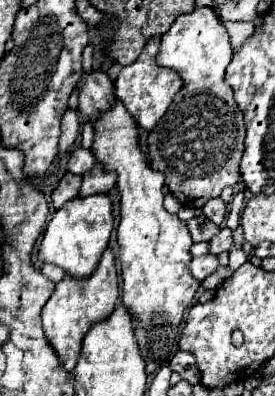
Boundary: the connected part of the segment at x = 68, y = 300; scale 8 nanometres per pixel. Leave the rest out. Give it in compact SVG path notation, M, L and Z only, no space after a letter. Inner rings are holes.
M110 248L102 254L98 268L88 280L72 280L70 276L64 276L64 280L56 284L54 294L42 308L42 326L44 326L44 336L48 338L52 350L56 350L64 370L68 372L74 370L80 358L80 348L86 332L94 324L104 322L114 312L116 302L118 302L118 274Z

